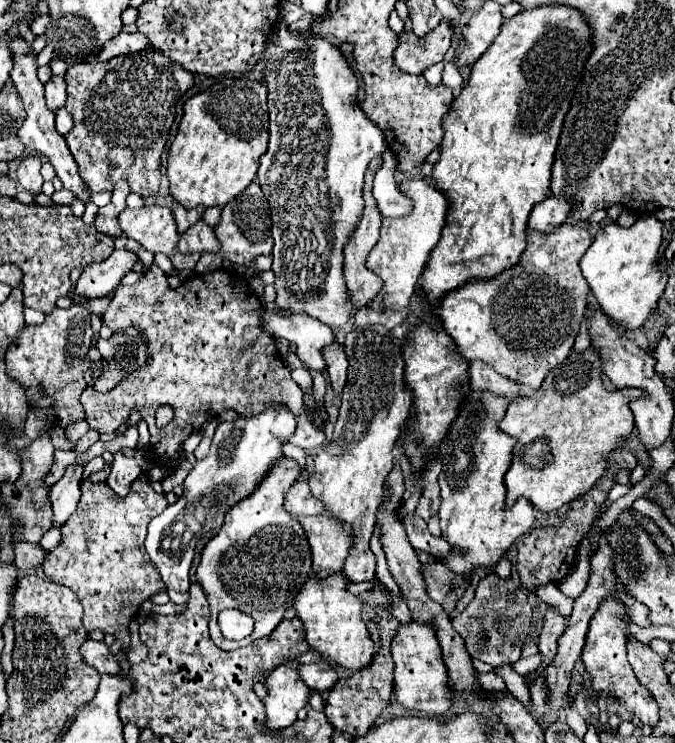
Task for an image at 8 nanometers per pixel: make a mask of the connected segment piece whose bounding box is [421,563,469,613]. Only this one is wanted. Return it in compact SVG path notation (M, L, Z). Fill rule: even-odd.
M433 563L421 569L423 569L429 597L439 605L443 605L447 613L451 613L457 601L463 597L469 583L463 581L463 577L455 577L455 573L449 573L449 569L443 563Z

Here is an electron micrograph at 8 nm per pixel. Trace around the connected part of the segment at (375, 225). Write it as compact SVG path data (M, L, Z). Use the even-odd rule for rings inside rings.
M371 165L365 173L365 211L363 211L363 217L361 217L361 223L355 231L355 235L351 237L347 249L345 249L345 265L343 265L343 277L345 277L345 283L347 283L347 289L349 289L349 295L351 295L351 305L367 305L375 293L381 289L381 281L375 273L369 273L367 267L365 267L365 259L369 255L369 249L375 245L375 241L379 239L379 229L381 229L381 217L379 217L379 211L375 209L375 199L371 197L371 187L373 187L373 175L375 175L375 165Z

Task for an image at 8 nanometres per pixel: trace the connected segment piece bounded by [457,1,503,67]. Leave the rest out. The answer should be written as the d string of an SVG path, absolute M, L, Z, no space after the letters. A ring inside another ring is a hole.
M485 3L481 11L477 11L475 17L469 19L469 23L463 27L463 51L457 55L459 67L471 67L485 49L493 43L499 29L503 25L501 17L501 5L499 3Z

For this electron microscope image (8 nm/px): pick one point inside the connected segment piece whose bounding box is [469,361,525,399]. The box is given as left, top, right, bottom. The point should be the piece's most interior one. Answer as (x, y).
(485, 378)

